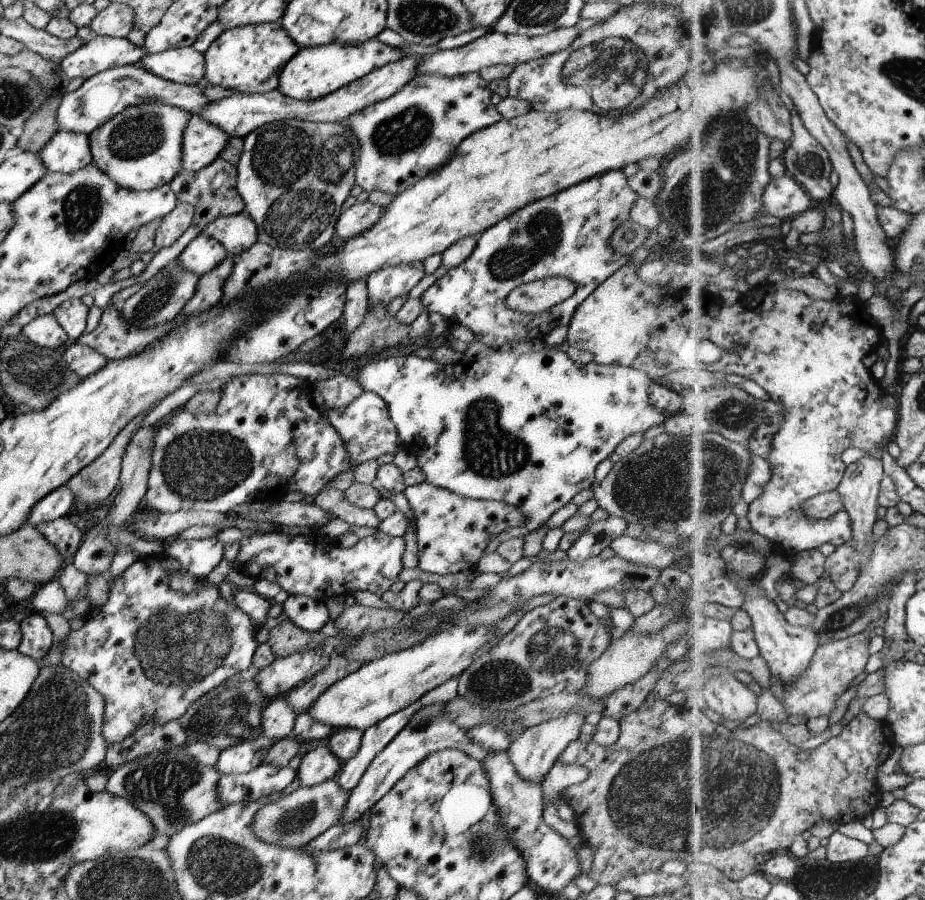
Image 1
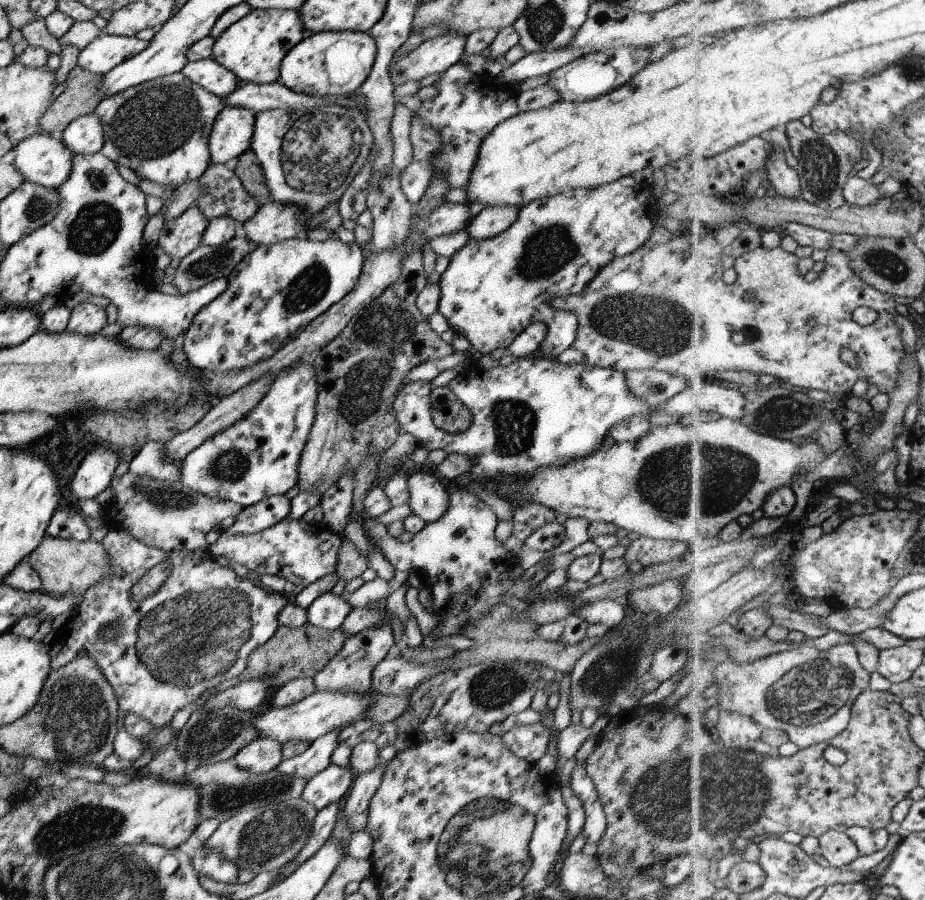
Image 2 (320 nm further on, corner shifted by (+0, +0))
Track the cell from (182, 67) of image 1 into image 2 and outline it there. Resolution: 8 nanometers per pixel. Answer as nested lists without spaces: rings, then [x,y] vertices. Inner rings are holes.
[[[211,57],[187,61],[180,73],[220,99],[230,95],[238,87],[235,74]]]

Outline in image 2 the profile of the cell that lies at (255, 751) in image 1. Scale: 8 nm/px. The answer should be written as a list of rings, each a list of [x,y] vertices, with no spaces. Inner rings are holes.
[[[256,737],[246,743],[231,760],[243,770],[266,773],[282,761],[281,744],[267,737]]]

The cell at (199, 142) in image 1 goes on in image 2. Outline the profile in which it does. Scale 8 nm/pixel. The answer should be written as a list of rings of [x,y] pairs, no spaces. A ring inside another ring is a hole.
[[[225,105],[215,117],[208,136],[210,162],[222,165],[250,148],[255,114],[247,107]]]

